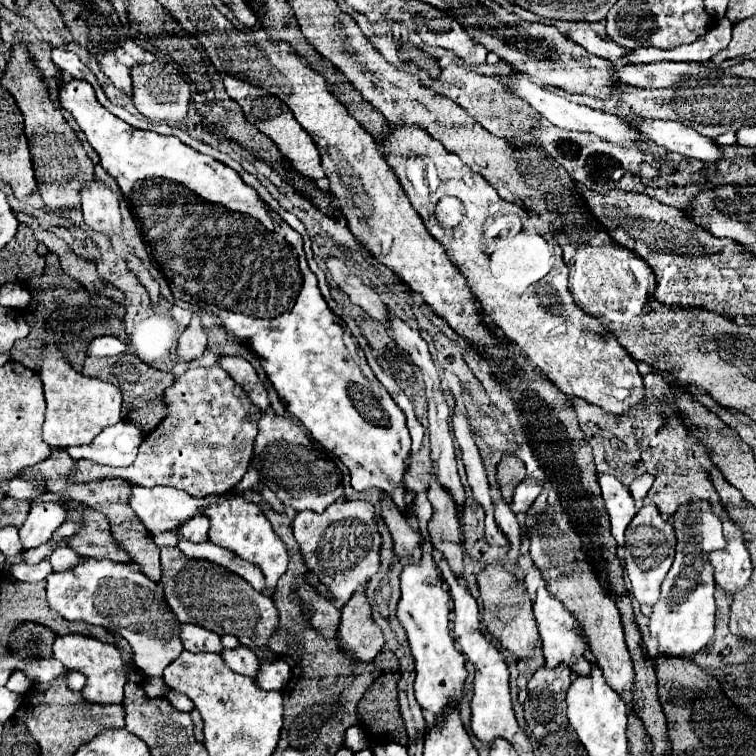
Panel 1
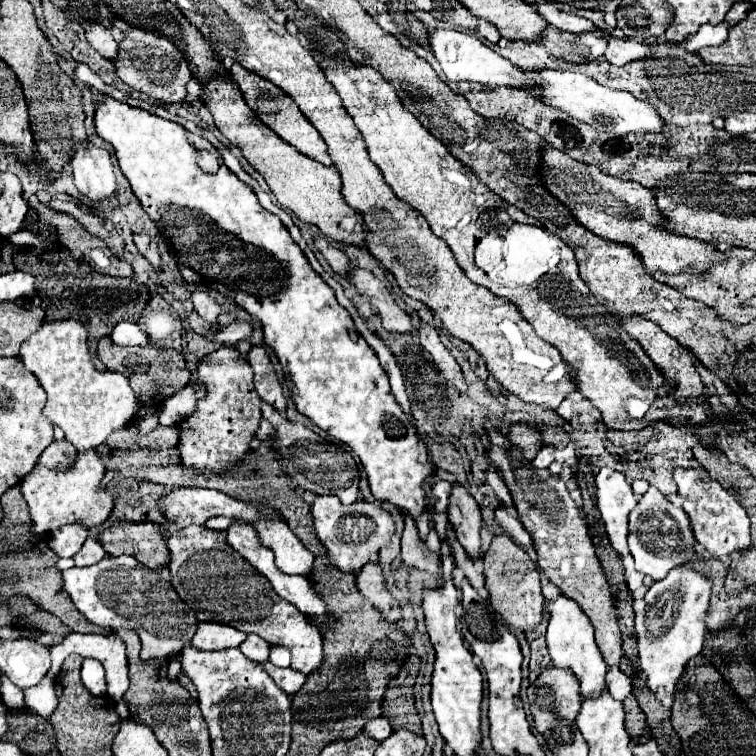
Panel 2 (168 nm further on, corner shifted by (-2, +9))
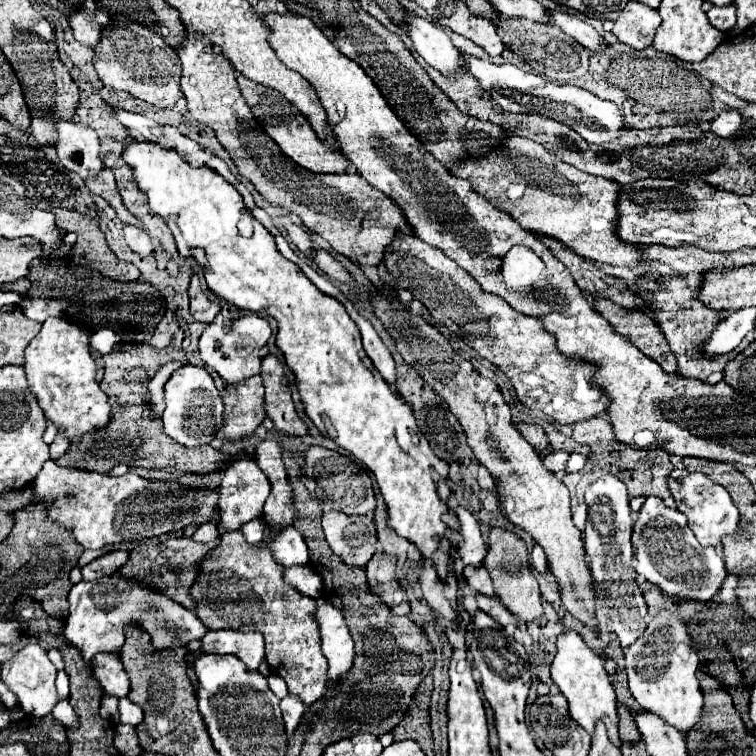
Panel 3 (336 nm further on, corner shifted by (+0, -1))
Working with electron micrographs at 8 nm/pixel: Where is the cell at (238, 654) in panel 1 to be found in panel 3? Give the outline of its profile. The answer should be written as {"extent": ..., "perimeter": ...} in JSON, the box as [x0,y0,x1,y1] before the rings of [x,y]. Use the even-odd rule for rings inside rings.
{"extent":[281,694,305,736],"perimeter":[[[287,694],[281,700],[281,712],[283,712],[283,720],[285,720],[285,732],[287,736],[293,736],[303,712],[305,712],[305,704],[299,702],[299,698],[295,698],[295,694]]]}

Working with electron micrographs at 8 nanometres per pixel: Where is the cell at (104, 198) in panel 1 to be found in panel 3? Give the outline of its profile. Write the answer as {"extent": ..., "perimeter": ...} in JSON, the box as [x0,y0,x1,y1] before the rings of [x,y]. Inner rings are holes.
{"extent":[57,122,103,182],"perimeter":[[[59,122],[57,134],[57,156],[69,172],[77,174],[83,182],[103,172],[99,138],[91,128],[77,122]]]}

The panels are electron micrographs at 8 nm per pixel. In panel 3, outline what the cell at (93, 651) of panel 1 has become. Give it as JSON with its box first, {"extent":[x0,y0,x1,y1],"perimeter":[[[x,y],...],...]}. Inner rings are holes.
{"extent":[93,652,129,698],"perimeter":[[[99,652],[93,656],[93,672],[107,696],[125,698],[129,692],[129,680],[119,660],[119,654]]]}

